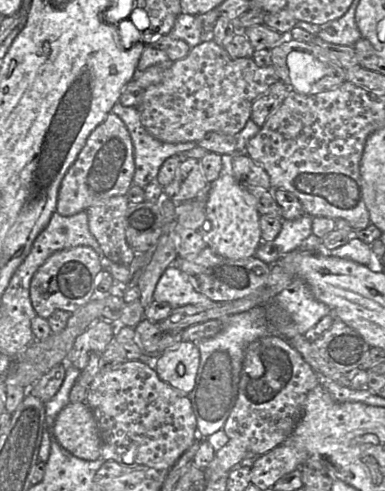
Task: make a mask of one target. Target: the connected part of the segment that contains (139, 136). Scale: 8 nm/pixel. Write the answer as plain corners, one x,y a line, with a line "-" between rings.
118,101
112,112
121,118
131,136
135,162
133,184
142,188
156,180
159,169
167,158
198,145
198,142
165,143
157,140
142,125
137,106
123,106

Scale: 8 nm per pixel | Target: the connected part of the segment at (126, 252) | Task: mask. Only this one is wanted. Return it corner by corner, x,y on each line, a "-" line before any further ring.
127,195
99,200
87,208
91,234
104,255
119,265
128,266
136,252
126,237
126,212
130,206

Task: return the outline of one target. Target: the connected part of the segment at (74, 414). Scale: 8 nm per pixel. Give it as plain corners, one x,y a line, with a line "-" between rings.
70,402
57,415
52,435
72,455
83,460
101,458
101,440
95,416
85,402

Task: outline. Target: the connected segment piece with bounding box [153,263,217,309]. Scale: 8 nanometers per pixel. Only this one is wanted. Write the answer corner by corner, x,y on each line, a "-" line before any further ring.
176,263
170,265
160,277
153,298
169,303
172,309
189,304
211,308
217,304
197,292

